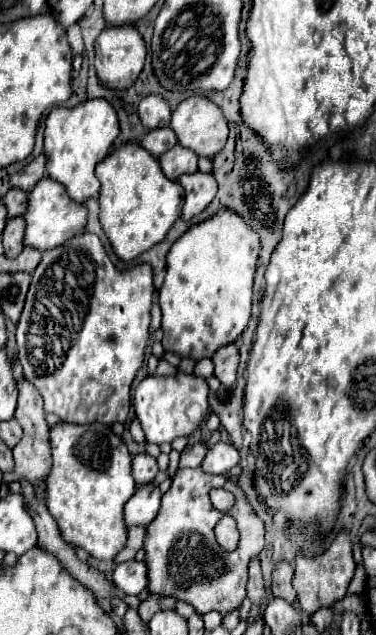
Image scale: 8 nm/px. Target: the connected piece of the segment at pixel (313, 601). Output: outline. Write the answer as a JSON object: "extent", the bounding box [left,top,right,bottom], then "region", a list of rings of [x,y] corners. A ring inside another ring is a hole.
{"extent":[293,531,355,615],"region":[[[339,531],[335,541],[329,545],[329,549],[313,559],[297,555],[295,559],[295,579],[293,587],[297,591],[297,599],[301,605],[301,611],[307,615],[313,615],[321,607],[333,607],[337,601],[341,601],[347,593],[347,587],[355,573],[355,561],[351,553],[351,539],[345,531]]]}

